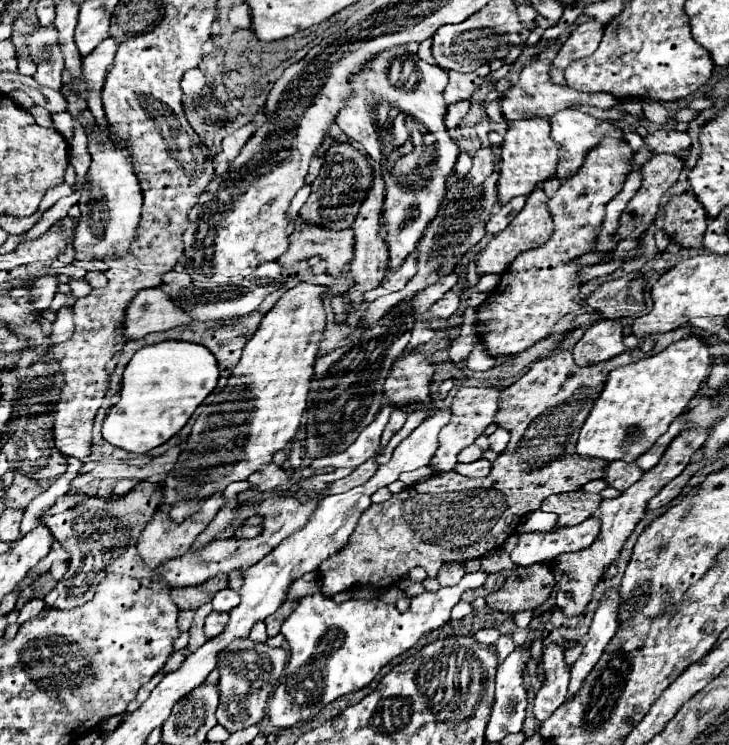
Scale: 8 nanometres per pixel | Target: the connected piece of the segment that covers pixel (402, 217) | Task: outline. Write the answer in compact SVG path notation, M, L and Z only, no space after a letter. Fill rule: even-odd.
M389 48L373 56L361 70L355 70L349 82L351 98L343 104L335 122L349 140L365 148L373 158L375 172L385 180L385 240L389 246L389 270L397 270L415 250L431 218L435 218L447 192L445 180L459 156L459 148L443 124L447 112L447 104L443 102L447 72L409 52L401 54L401 48ZM379 102L387 102L385 116L375 110Z

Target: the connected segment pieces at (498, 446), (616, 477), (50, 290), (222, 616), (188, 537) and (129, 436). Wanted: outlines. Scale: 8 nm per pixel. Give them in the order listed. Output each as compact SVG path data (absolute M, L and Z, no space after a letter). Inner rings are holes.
M497 428L497 430L489 436L489 444L491 444L491 450L493 450L495 454L501 454L501 452L505 450L507 442L509 442L509 432L503 430L503 428Z
M613 462L607 466L607 476L605 480L609 486L617 490L627 490L635 480L643 476L643 470L637 468L637 464L625 464L625 462Z
M53 274L41 276L41 278L33 284L33 288L31 288L31 290L33 290L31 304L33 304L37 310L49 308L49 302L53 300L53 296L55 296L55 292L57 292L57 284L59 284L57 276L53 276Z
M211 612L207 616L207 620L205 620L205 636L207 636L207 640L219 636L225 630L227 622L229 622L229 614L225 614L225 612Z
M215 494L215 496L207 498L205 504L203 504L203 508L201 508L197 514L193 514L191 518L187 518L183 524L175 524L173 520L169 520L167 510L159 508L159 510L155 512L153 520L151 520L151 522L145 526L145 530L141 532L139 542L137 542L137 550L139 550L141 558L145 560L145 564L151 566L151 568L157 568L157 566L161 566L161 564L167 562L167 560L173 560L173 558L183 556L183 554L191 548L191 544L195 542L195 538L197 538L197 536L207 528L207 524L215 518L215 514L219 512L221 506L223 506L223 494Z
M169 340L137 350L123 374L121 400L103 422L103 438L127 452L145 454L175 436L215 390L219 368L215 356L201 344Z

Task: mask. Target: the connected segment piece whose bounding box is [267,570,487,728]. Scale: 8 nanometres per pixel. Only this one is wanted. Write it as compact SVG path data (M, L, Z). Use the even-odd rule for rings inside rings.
M481 570L465 574L453 588L423 592L411 598L411 606L403 614L395 604L381 600L347 600L345 604L335 604L321 592L301 598L293 614L281 626L281 634L289 642L289 662L281 684L267 702L273 726L295 726L319 714L321 708L333 700L365 688L395 656L413 648L423 634L441 628L449 620L453 606L461 600L461 594L483 586L485 580L487 574Z

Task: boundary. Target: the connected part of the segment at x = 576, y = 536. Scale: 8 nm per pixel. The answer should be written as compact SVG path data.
M589 518L579 526L557 528L555 532L547 534L521 534L517 546L511 552L511 560L517 566L531 566L535 562L553 560L559 554L579 552L591 546L601 530L601 520Z

